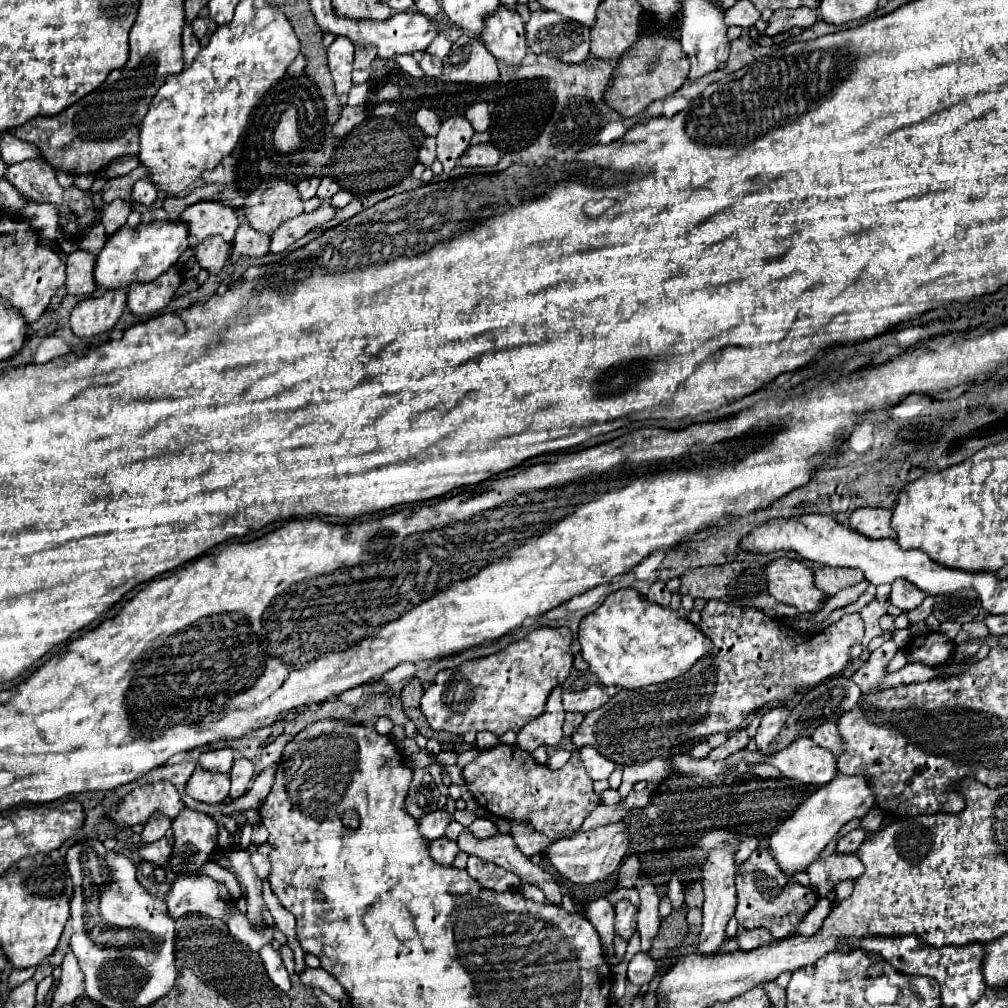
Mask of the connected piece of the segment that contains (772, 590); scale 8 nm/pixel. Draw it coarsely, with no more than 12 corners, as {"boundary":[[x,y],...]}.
{"boundary":[[799,560],[765,568],[769,594],[801,614],[829,598]]}

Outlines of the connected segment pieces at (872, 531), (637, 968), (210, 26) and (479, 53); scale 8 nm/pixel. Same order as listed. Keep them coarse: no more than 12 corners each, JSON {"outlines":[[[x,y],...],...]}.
{"outlines":[[[859,508],[849,526],[869,538],[891,538],[891,510]],[[639,952],[629,962],[627,980],[637,986],[653,980],[657,962]],[[195,18],[197,38],[211,36],[217,24],[211,18]],[[461,36],[443,58],[441,84],[493,84],[497,60]]]}

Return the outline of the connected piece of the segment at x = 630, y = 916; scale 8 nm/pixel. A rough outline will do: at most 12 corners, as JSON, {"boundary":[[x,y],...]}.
{"boundary":[[615,904],[615,936],[629,942],[635,934],[637,908]]}

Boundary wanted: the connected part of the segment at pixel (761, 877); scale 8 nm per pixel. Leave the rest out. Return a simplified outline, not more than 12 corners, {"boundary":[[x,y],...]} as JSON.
{"boundary":[[769,850],[739,866],[735,918],[789,938],[817,894]]}

